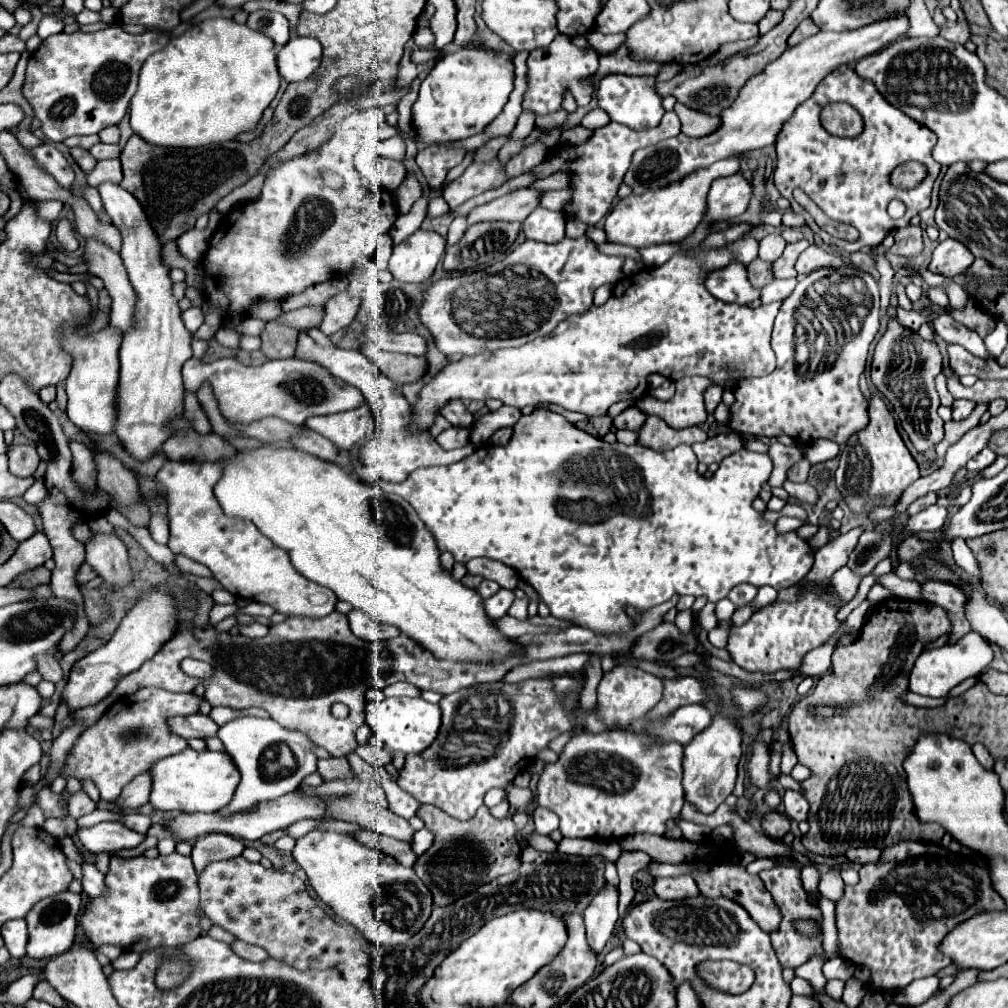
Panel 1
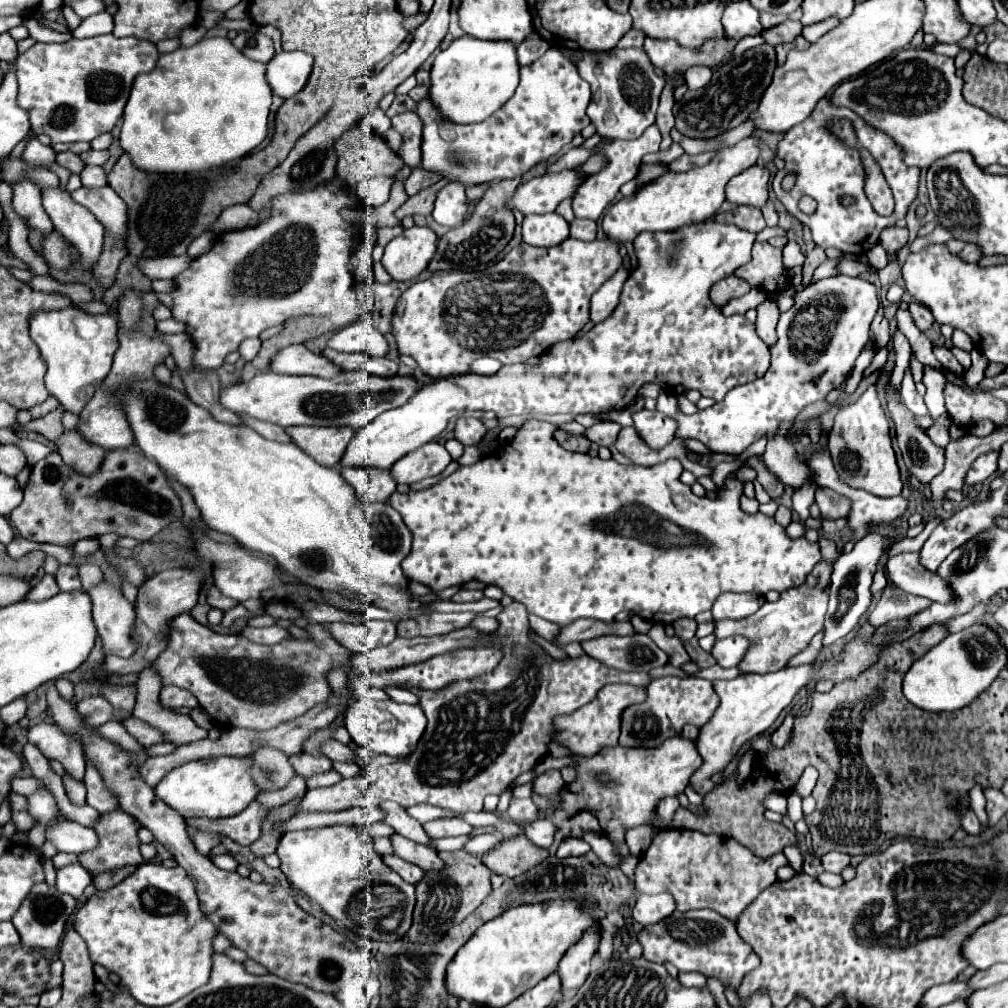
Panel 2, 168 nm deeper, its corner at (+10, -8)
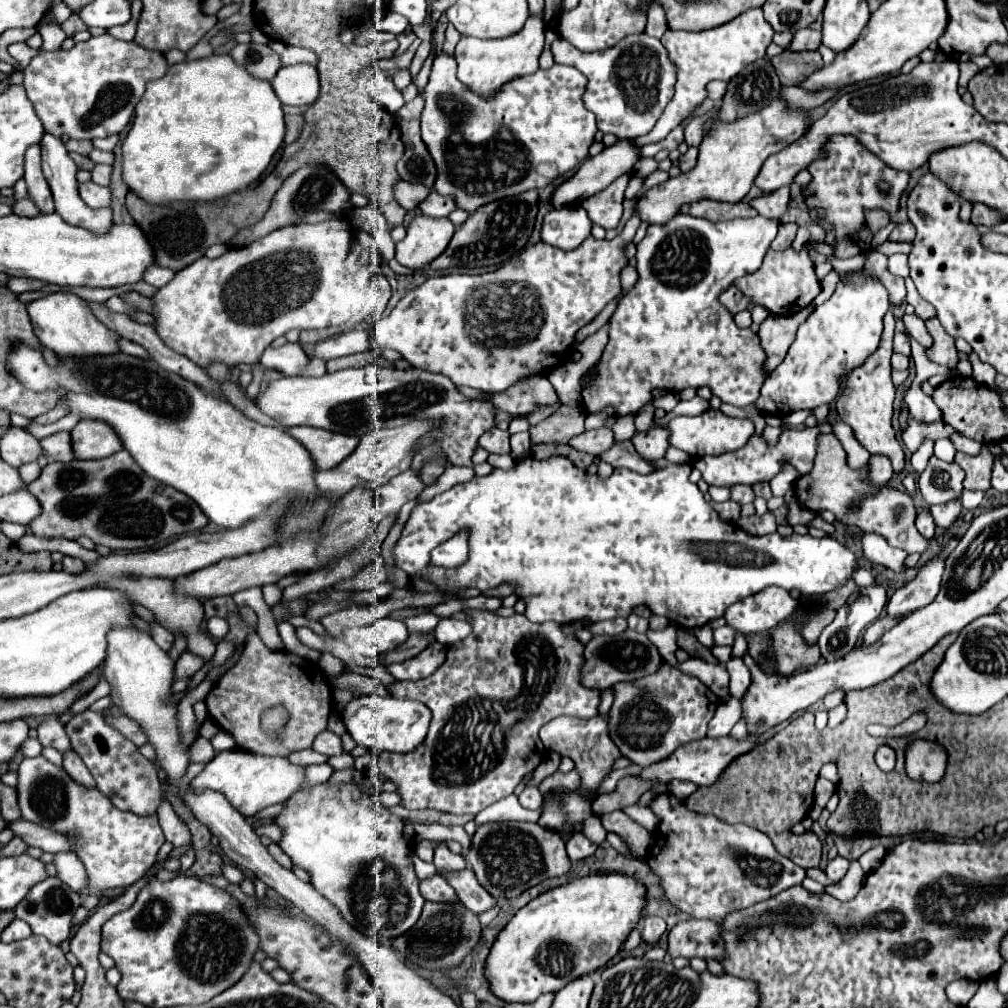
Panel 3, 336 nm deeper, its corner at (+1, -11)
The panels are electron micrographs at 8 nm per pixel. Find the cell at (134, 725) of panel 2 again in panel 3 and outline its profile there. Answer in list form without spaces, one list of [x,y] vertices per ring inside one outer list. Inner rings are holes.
[[[106,717],[106,721],[110,725],[114,725],[122,735],[126,735],[126,739],[130,739],[136,747],[142,747],[148,743],[148,737],[142,731],[142,727],[136,721],[132,721],[130,717]]]

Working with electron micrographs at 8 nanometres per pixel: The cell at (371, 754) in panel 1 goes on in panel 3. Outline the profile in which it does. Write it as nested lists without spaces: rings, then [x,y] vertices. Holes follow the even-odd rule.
[[[322,731],[316,735],[314,739],[314,745],[312,745],[314,751],[318,753],[324,753],[328,757],[332,755],[342,755],[344,753],[344,747],[342,747],[342,739],[330,731]]]

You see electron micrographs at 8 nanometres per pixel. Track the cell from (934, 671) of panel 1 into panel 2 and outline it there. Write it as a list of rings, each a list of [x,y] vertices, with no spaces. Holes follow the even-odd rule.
[[[975,622],[961,632],[949,634],[941,644],[933,646],[919,658],[903,680],[903,692],[909,702],[927,712],[953,712],[969,706],[983,694],[1005,668],[1007,656],[1001,638],[985,624]]]

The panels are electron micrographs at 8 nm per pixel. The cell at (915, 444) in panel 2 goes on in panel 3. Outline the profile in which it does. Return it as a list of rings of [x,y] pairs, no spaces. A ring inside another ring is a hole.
[[[932,455],[928,467],[918,479],[918,489],[928,505],[946,503],[962,495],[962,479],[964,471],[958,463],[946,463]]]

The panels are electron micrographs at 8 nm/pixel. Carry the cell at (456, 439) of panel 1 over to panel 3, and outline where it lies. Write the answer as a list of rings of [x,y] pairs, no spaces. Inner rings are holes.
[[[408,469],[378,489],[378,497],[382,499],[384,515],[390,515],[390,513],[398,515],[400,507],[408,499],[418,497],[422,493],[422,489],[426,489],[426,483],[422,481],[422,475],[418,471],[420,469]]]

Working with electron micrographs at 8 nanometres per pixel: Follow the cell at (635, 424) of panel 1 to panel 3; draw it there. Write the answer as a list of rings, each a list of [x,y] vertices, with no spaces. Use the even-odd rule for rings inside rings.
[[[600,427],[596,431],[594,429],[584,431],[584,433],[570,439],[572,447],[578,447],[580,451],[586,451],[586,453],[592,453],[592,455],[602,455],[614,443],[616,443],[614,433],[612,433],[612,429],[606,429],[606,427]]]

